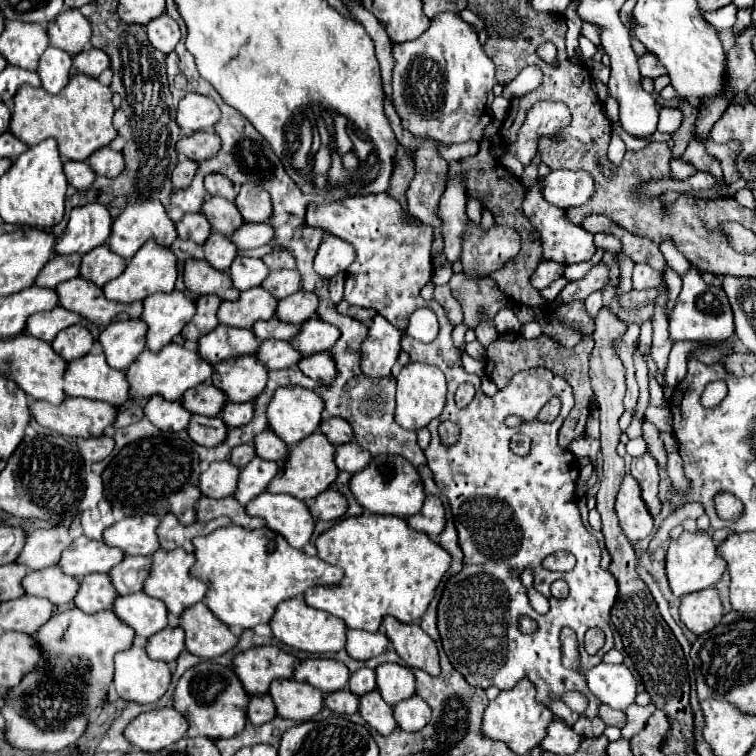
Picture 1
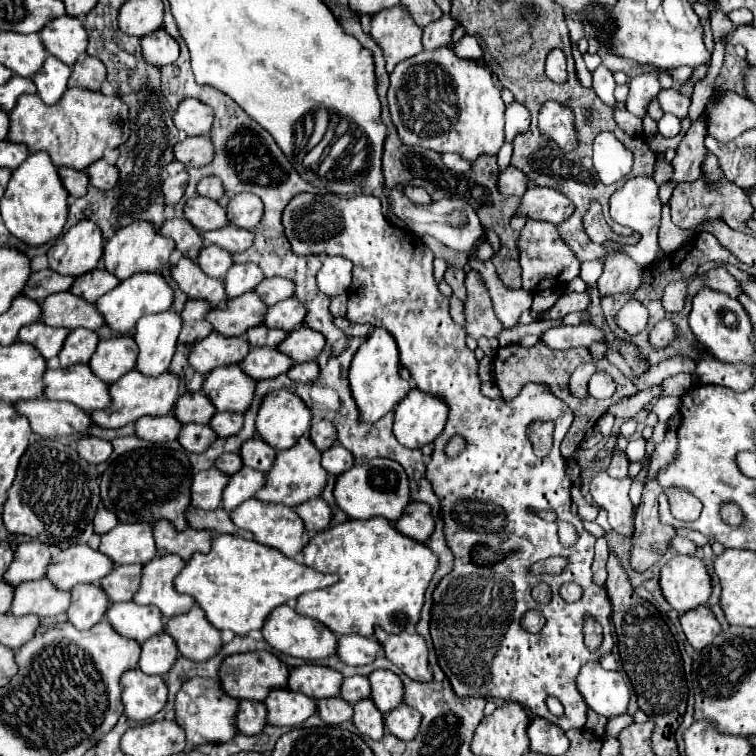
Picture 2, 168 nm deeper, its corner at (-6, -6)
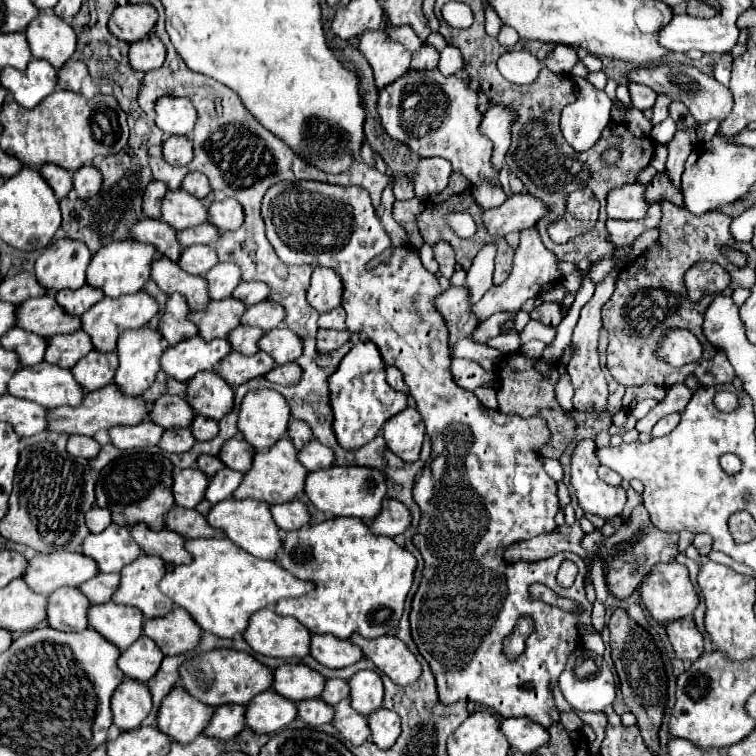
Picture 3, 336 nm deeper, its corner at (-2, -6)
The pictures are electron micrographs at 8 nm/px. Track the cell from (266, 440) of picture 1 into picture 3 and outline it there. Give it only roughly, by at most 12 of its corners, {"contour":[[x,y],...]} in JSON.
{"contour":[[229,439],[219,459],[229,469],[245,473],[253,447],[243,439]]}

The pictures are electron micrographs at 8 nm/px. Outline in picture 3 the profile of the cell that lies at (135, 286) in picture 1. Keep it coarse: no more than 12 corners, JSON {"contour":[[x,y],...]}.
{"contour":[[145,291],[103,297],[81,315],[93,349],[107,353],[123,331],[157,313]]}

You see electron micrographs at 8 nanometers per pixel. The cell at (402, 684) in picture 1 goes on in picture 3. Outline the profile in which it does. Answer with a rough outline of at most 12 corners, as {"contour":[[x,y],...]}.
{"contour":[[375,671],[349,679],[351,707],[369,715],[383,703]]}

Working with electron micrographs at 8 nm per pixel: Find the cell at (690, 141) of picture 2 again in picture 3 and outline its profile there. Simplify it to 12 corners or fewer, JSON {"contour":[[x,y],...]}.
{"contour":[[657,173],[645,189],[647,203],[671,201],[683,205],[665,173]]}

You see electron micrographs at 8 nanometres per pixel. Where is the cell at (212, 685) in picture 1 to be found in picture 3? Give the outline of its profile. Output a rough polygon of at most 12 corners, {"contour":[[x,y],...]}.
{"contour":[[177,685],[161,701],[157,729],[179,743],[203,733],[213,707]]}

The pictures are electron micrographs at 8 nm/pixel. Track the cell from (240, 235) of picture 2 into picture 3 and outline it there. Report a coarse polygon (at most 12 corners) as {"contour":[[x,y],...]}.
{"contour":[[211,223],[177,231],[181,249],[197,243],[213,247],[219,231]]}

